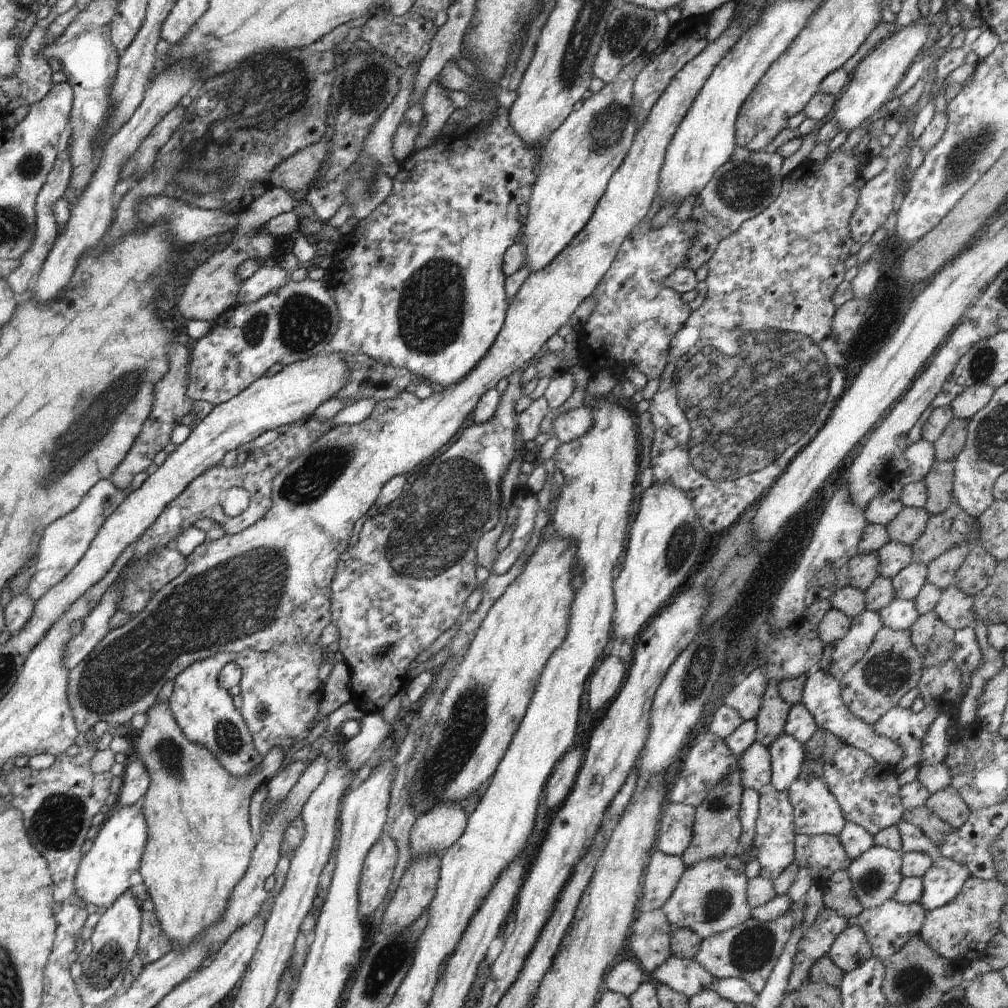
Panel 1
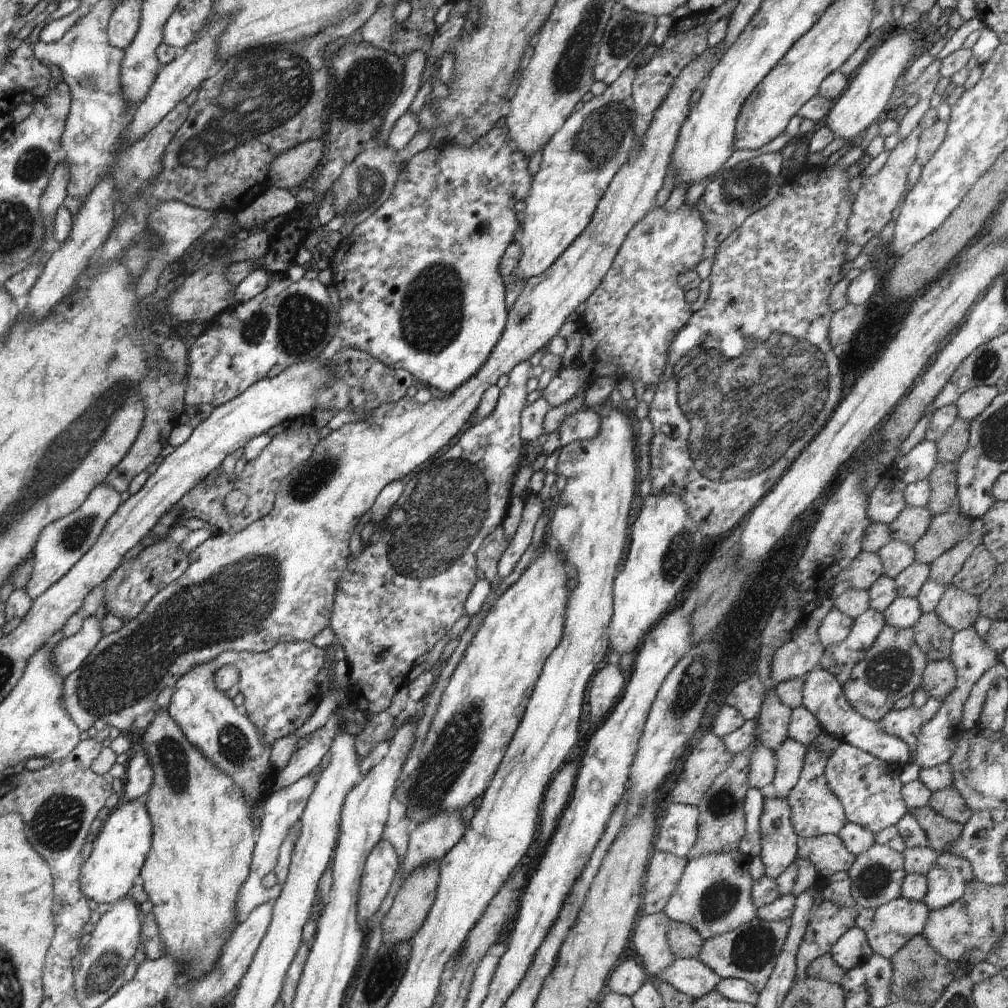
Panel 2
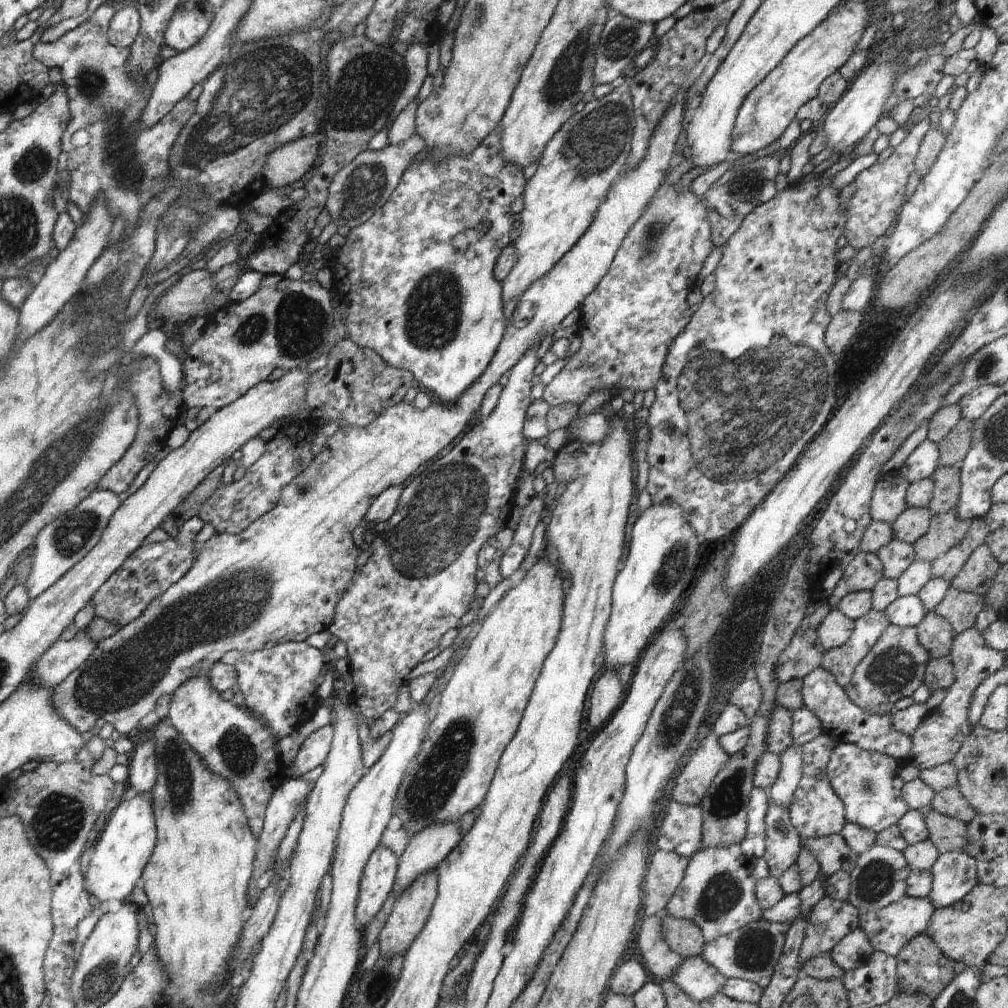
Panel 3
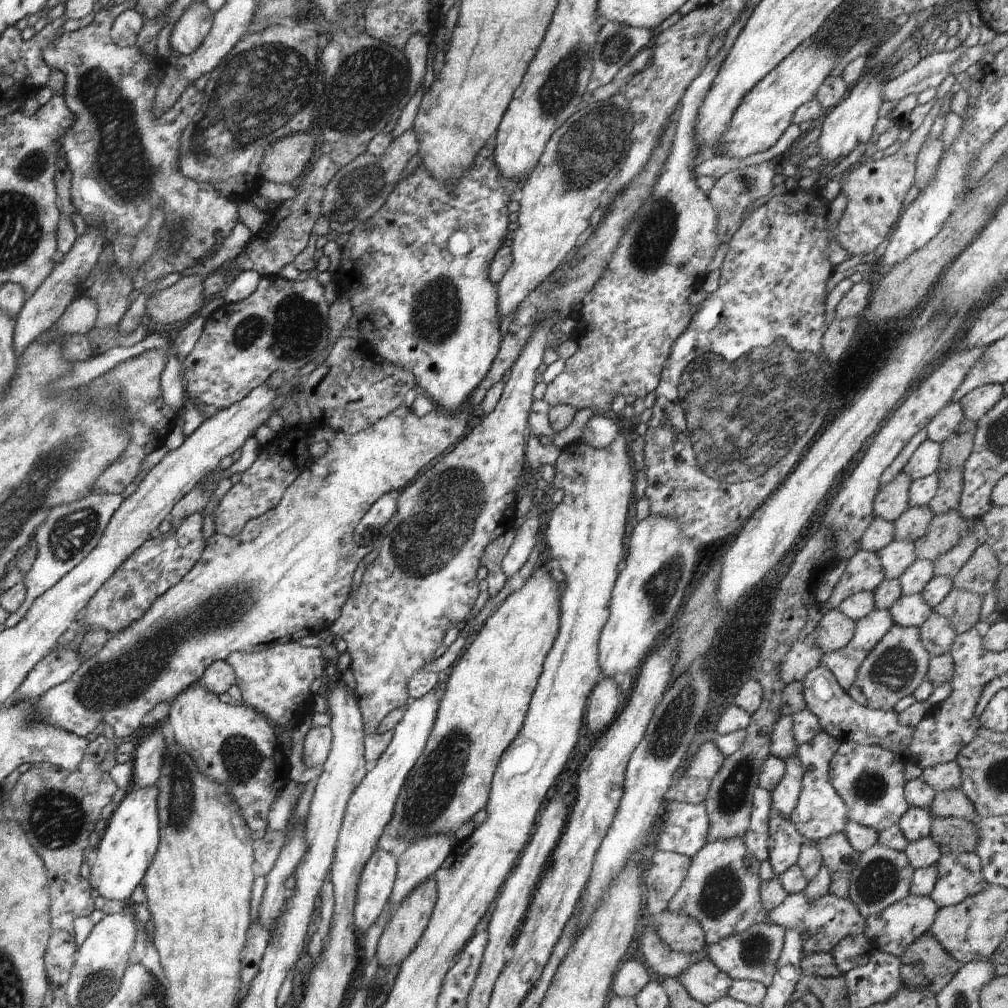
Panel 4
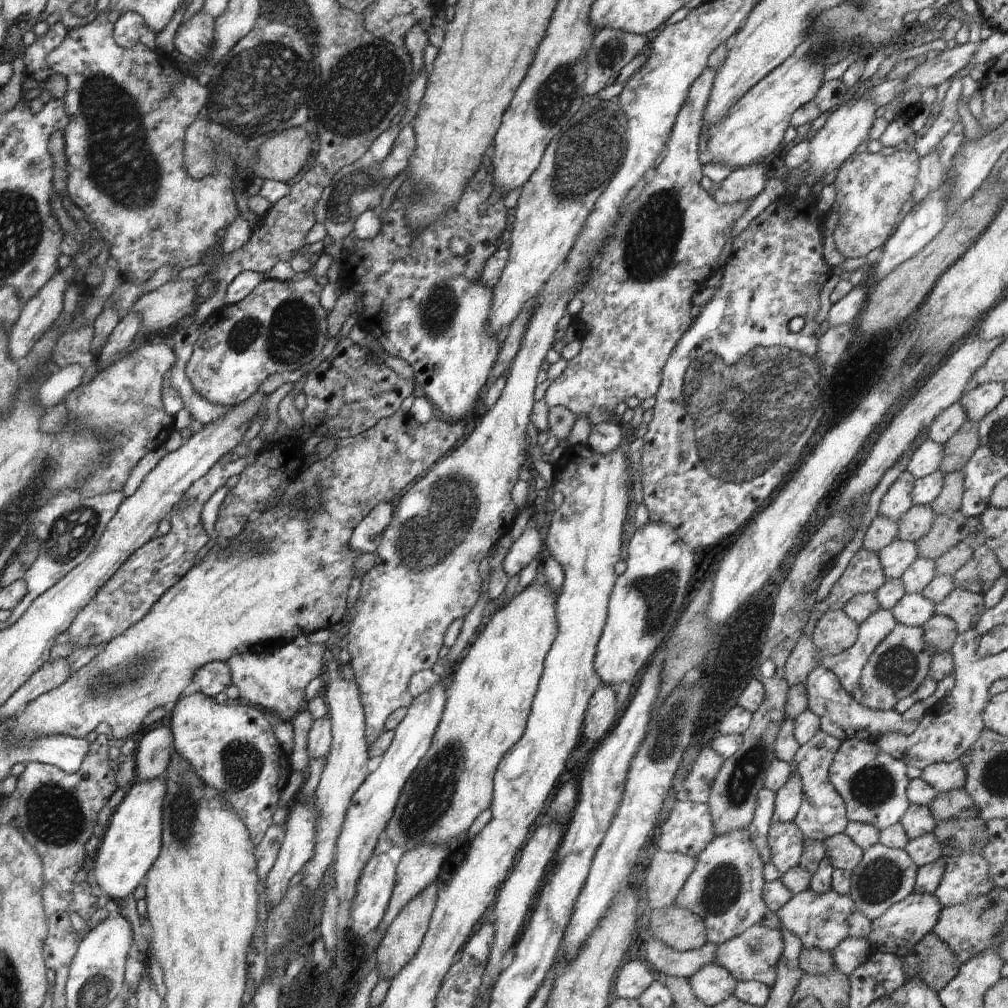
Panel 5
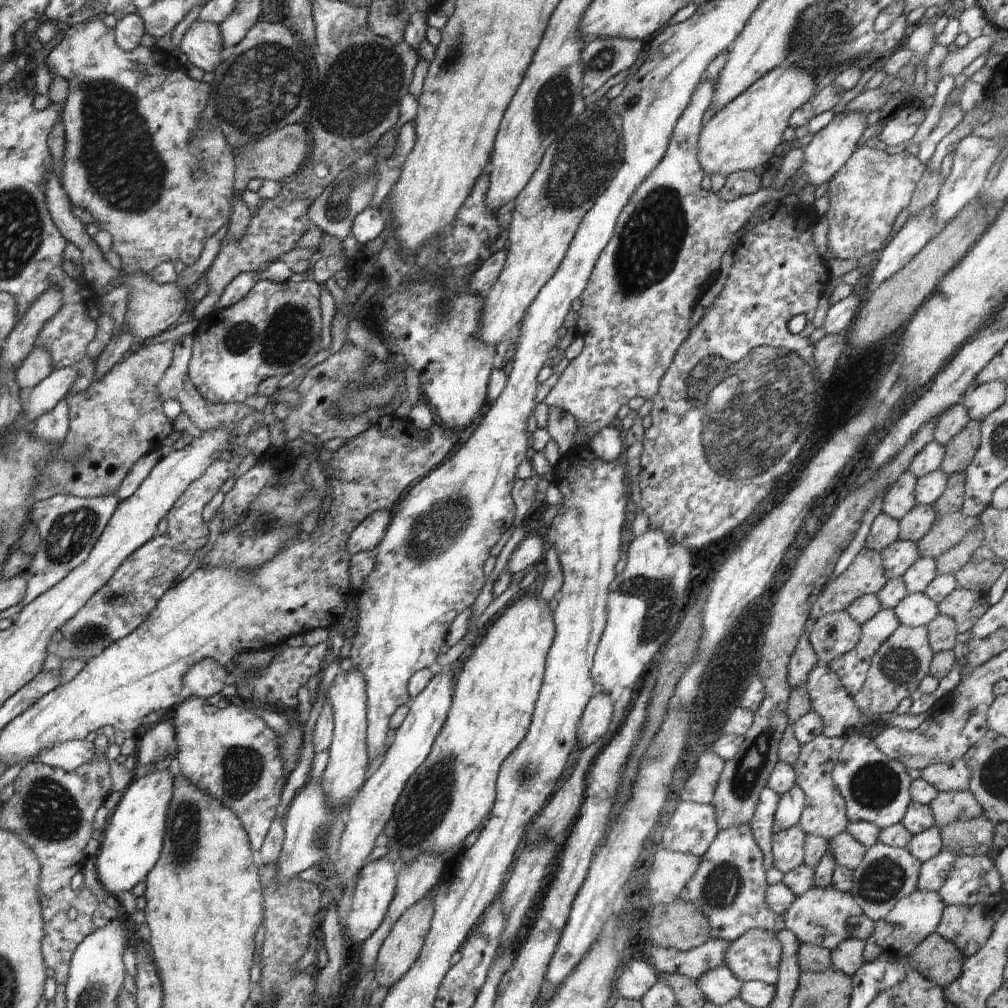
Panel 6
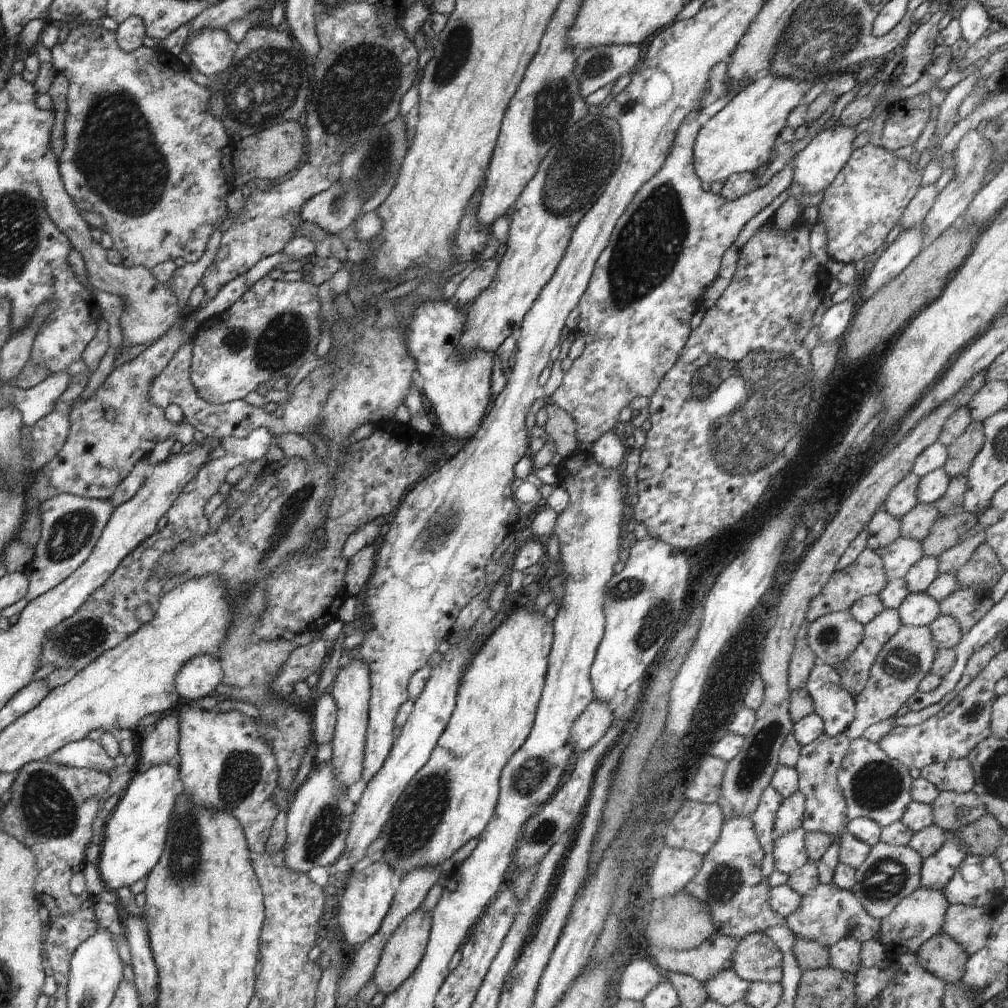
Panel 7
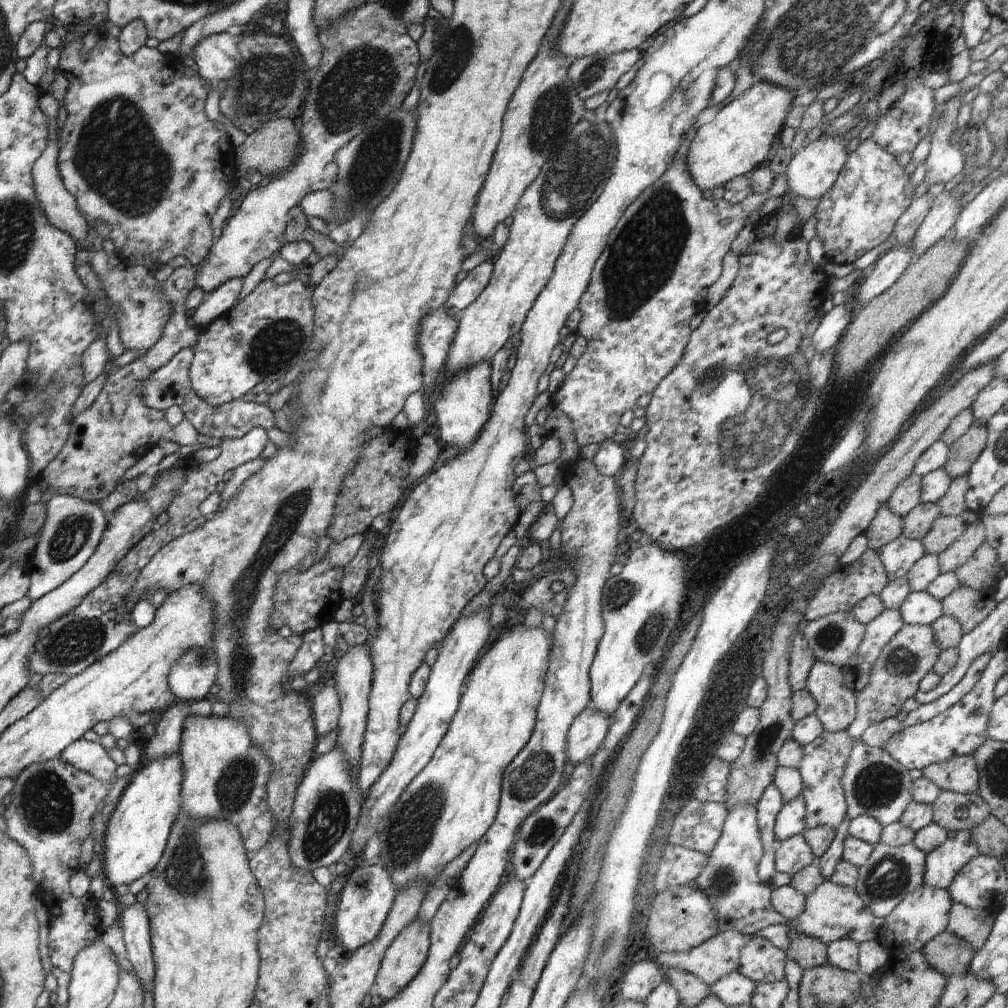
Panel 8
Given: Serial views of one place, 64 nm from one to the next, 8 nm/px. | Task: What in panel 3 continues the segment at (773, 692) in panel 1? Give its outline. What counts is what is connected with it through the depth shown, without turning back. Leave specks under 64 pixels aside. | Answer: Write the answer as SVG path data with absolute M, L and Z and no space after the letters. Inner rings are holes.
M776 706L770 712L768 720L768 734L766 734L766 750L774 754L782 754L782 750L788 750L788 746L793 744L793 738L790 734L792 728L792 711Z

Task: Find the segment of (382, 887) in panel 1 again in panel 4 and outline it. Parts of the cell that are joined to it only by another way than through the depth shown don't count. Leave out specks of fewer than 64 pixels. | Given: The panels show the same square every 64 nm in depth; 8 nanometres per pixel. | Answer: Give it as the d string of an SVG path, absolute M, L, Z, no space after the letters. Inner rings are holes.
M376 848L362 869L355 898L353 918L360 932L365 933L389 904L396 873L397 859Z

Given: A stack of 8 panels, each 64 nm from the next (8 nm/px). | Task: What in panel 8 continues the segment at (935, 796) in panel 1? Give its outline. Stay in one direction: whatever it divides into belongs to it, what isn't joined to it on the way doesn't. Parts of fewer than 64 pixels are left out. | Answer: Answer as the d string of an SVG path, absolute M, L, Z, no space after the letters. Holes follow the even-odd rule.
M941 791L931 809L933 822L947 831L970 830L991 814L990 808L978 793Z

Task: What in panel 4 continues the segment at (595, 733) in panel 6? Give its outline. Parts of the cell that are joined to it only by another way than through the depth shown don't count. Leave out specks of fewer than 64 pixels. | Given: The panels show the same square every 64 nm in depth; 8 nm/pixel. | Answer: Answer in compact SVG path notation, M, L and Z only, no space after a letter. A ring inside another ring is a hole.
M605 677L592 689L586 708L586 724L592 734L598 734L607 729L614 722L621 695L619 681Z

